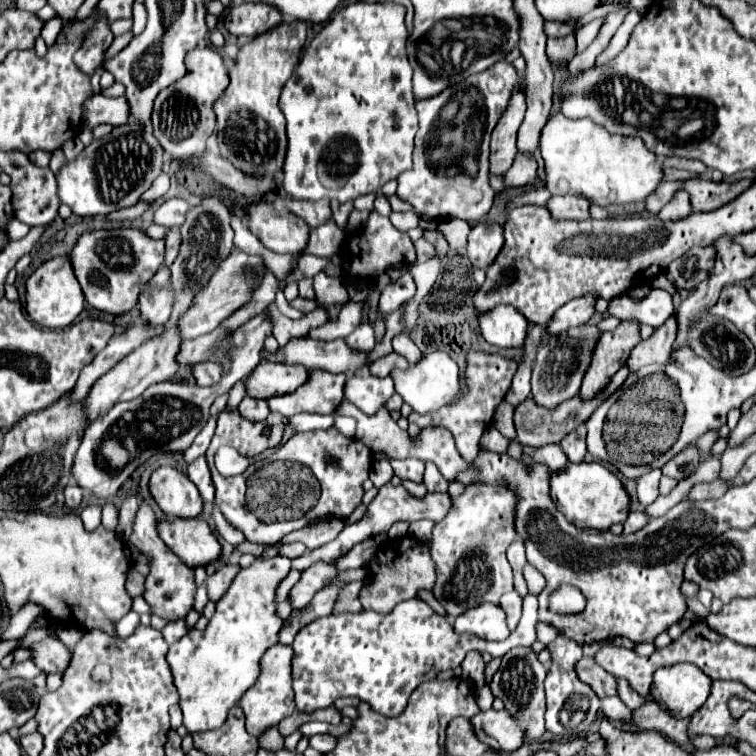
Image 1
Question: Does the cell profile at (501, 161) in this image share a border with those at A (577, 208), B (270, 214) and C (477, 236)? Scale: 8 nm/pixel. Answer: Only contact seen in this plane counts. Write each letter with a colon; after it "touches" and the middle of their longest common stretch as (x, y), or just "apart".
A: apart
B: apart
C: apart

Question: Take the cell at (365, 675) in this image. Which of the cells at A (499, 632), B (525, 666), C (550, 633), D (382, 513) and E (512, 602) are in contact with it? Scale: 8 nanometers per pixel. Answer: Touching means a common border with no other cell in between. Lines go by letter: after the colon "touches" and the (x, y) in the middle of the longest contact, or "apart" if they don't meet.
A: touches (476, 635)
B: touches (514, 647)
C: touches (536, 631)
D: apart
E: touches (520, 615)

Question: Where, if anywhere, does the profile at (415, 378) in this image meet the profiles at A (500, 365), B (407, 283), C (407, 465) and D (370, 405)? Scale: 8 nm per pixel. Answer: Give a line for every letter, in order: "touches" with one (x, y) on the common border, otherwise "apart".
A: touches (436, 410)
B: apart
C: apart
D: touches (395, 389)

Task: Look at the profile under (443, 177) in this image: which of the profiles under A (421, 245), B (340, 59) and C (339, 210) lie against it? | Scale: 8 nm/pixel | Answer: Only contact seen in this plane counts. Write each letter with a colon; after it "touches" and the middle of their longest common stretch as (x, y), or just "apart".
A: apart
B: touches (413, 141)
C: apart

